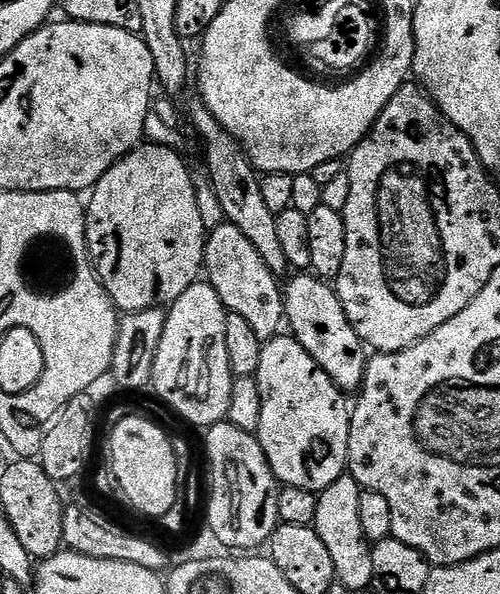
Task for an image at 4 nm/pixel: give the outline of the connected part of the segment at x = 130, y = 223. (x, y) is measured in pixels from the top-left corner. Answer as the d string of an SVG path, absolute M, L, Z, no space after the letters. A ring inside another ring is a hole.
M142 143L141 147L133 152L129 152L119 162L115 162L111 166L111 170L107 170L107 174L103 174L103 178L99 178L99 182L93 187L91 195L88 197L90 200L87 200L85 216L86 244L89 247L89 258L93 261L93 270L96 272L97 277L101 279L101 285L104 286L107 294L122 313L168 306L179 298L179 294L183 294L183 290L187 290L191 285L198 283L199 277L202 275L205 263L207 229L203 222L203 214L199 214L199 206L197 205L198 185L196 183L193 184L193 176L189 173L189 168L185 165L185 160L180 156L181 154L180 151L164 148L161 144Z

